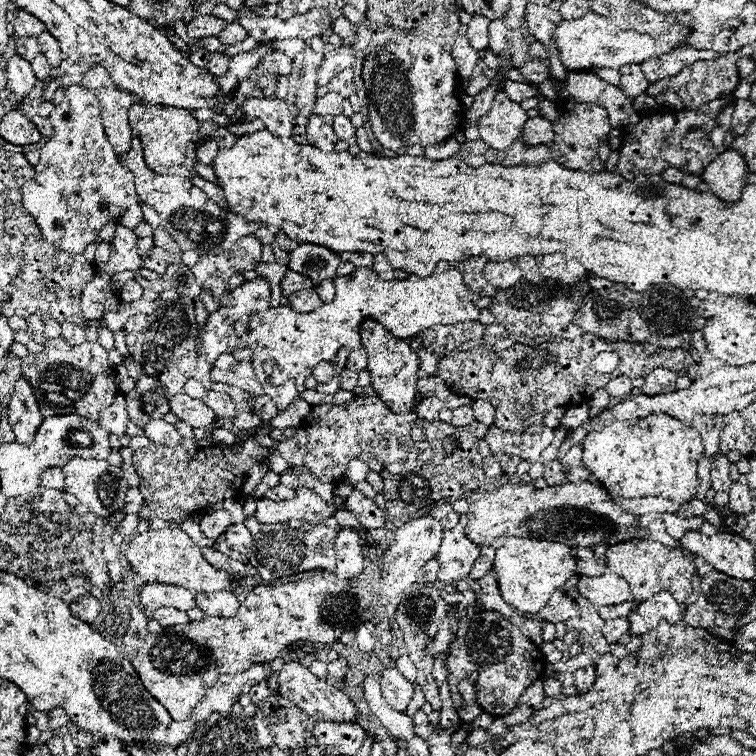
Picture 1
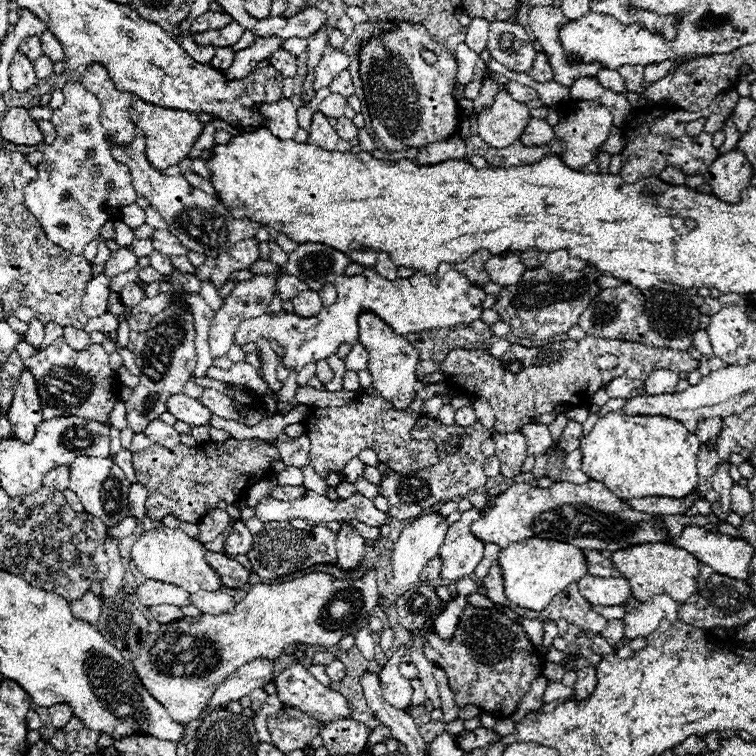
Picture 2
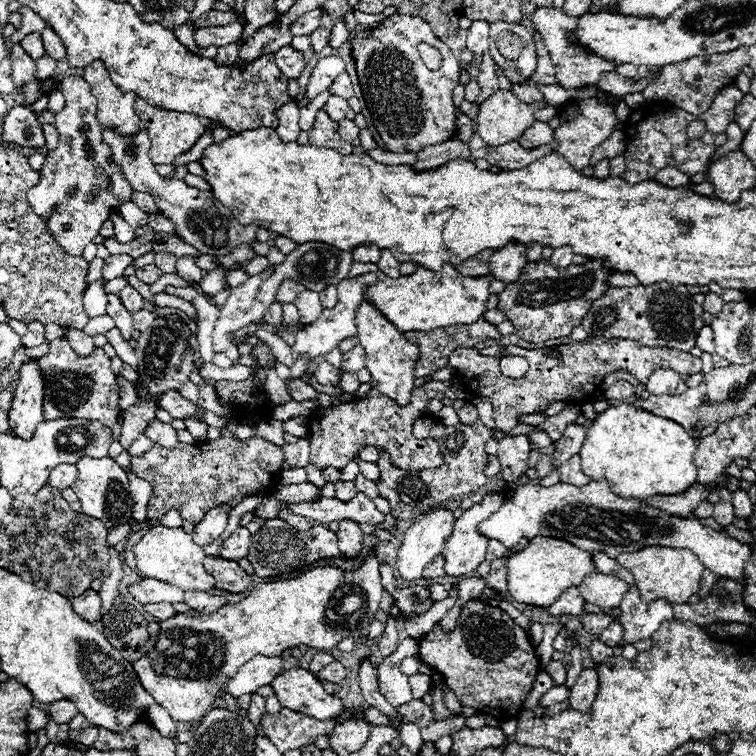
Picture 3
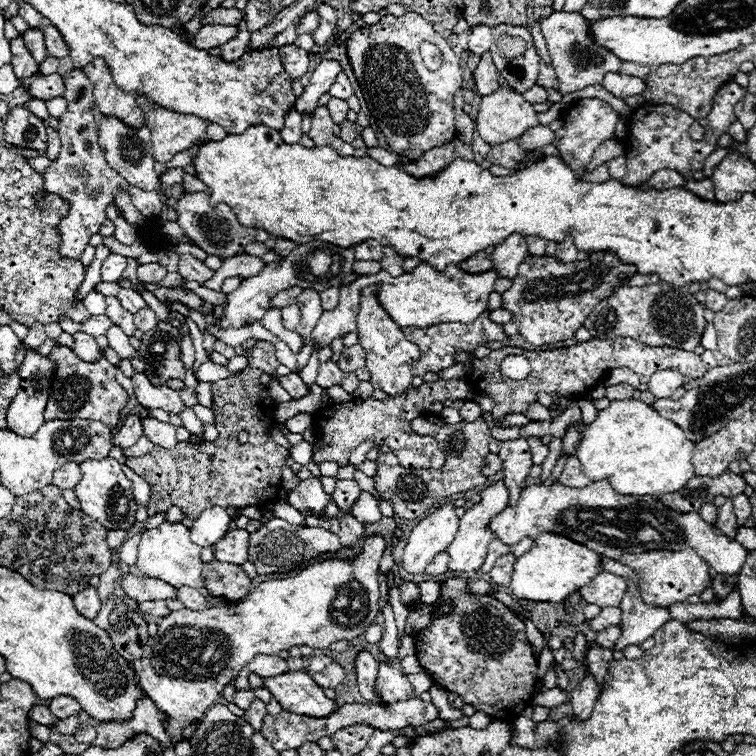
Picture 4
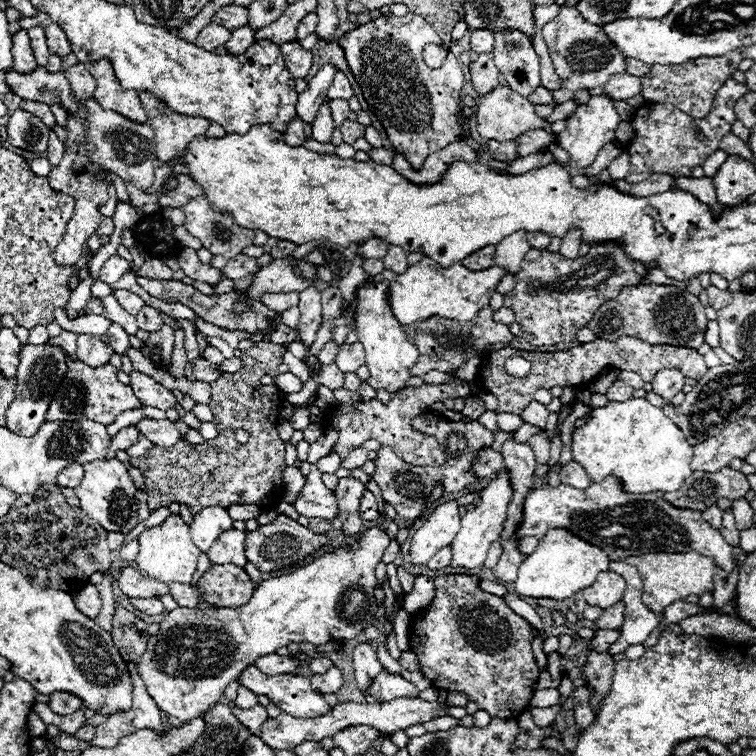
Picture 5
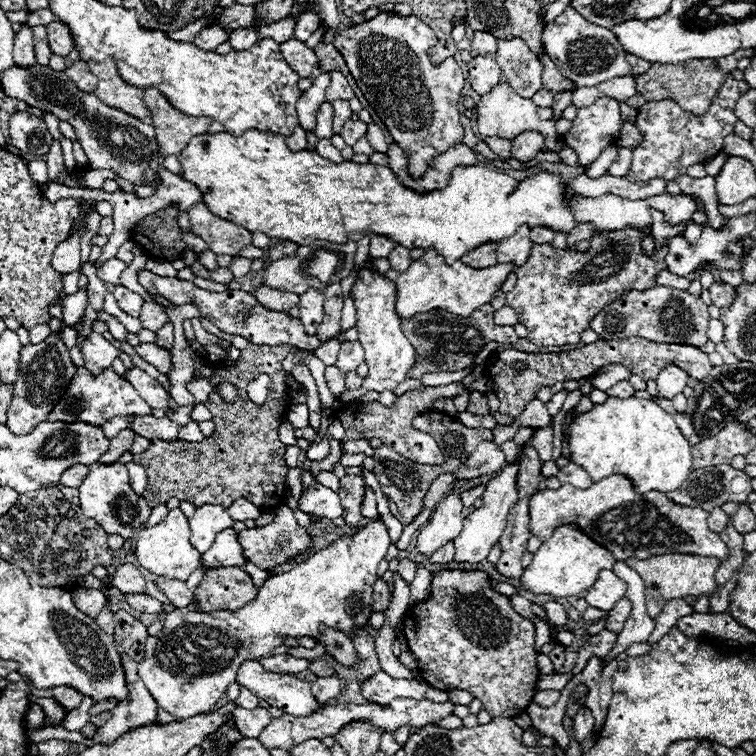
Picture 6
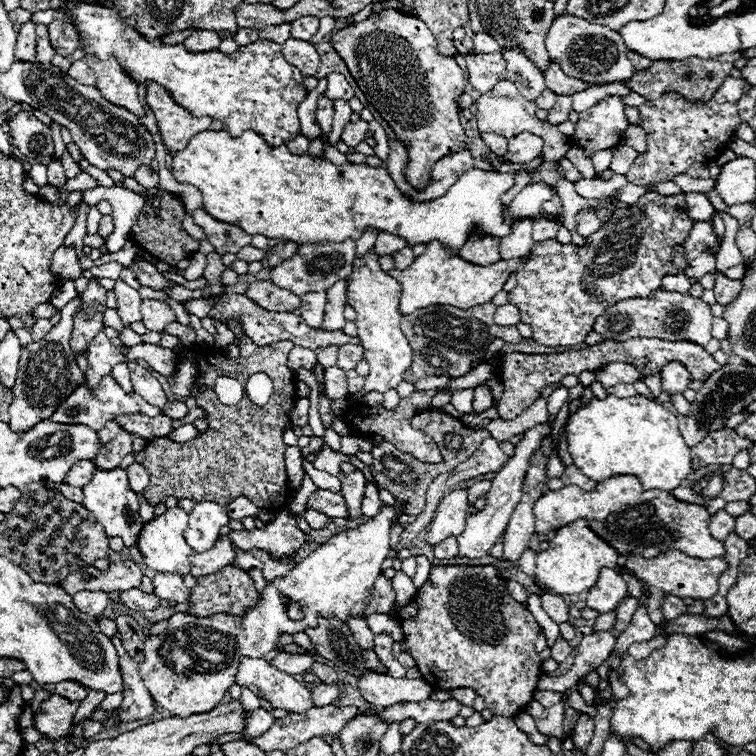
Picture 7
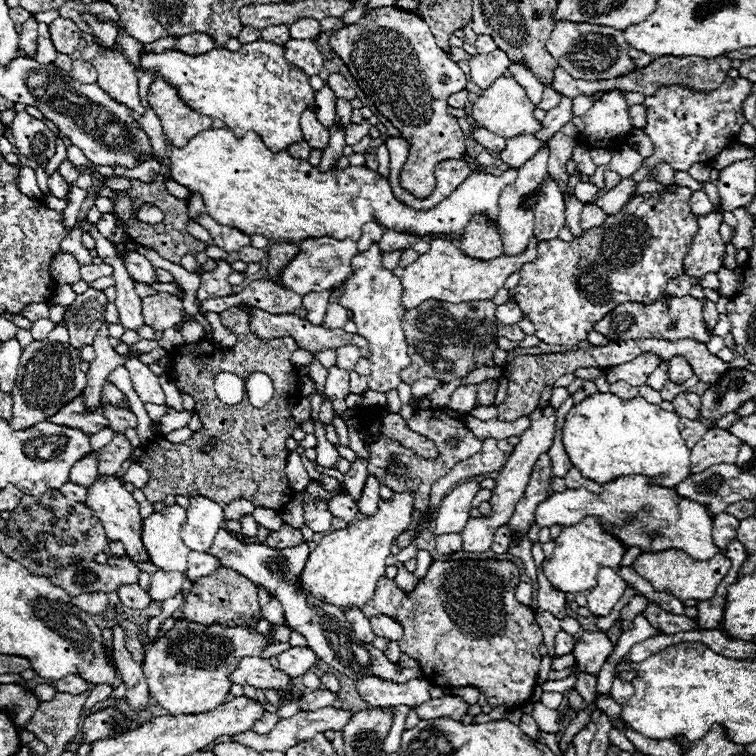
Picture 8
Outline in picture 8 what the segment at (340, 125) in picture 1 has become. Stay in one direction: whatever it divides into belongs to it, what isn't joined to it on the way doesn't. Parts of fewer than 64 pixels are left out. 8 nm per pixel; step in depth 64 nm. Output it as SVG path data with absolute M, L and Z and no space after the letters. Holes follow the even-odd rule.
M364 120L362 124L350 124L348 128L346 128L346 136L344 136L344 140L346 140L346 144L348 146L356 146L368 132L370 132L370 124L368 124L368 120Z

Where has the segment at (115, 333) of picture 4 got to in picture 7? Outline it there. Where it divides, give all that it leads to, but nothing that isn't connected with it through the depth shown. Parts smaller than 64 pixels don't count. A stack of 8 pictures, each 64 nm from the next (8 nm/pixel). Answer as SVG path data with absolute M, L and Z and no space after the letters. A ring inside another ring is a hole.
M106 310L104 312L104 326L110 326L110 328L118 330L118 334L124 330L124 324L122 324L122 320L120 320L116 310Z

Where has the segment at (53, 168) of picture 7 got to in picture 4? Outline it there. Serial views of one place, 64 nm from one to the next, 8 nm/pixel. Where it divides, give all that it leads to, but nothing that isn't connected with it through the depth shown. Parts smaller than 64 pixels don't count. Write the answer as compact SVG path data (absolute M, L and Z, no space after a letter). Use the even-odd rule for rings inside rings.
M46 126L46 134L48 134L48 148L46 148L46 156L52 160L56 158L56 154L60 152L60 136L54 128Z

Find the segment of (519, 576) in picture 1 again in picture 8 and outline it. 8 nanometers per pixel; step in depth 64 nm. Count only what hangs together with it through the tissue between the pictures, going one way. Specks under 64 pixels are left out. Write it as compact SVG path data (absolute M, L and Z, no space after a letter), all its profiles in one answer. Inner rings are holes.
M584 518L578 524L564 528L554 542L556 542L556 548L554 548L552 556L542 562L542 570L548 578L548 582L564 594L592 590L596 586L598 570L604 566L618 568L620 560L626 552L620 546L620 542L616 542L608 532L600 530L600 524L596 518Z

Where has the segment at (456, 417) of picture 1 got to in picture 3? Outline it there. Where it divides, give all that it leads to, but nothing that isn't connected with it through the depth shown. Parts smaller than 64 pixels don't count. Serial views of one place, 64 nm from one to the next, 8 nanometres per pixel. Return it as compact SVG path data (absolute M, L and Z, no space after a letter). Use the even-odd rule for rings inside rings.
M470 402L464 404L460 410L458 410L458 418L462 424L474 424L478 420L478 412L476 412L476 406L472 406Z

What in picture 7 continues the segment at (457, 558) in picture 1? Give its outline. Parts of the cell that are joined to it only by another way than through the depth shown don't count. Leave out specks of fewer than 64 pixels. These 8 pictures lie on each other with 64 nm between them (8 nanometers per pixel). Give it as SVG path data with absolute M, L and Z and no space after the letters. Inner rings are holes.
M538 424L530 430L526 430L524 434L524 440L516 444L516 452L514 456L506 462L506 466L494 476L492 480L492 486L490 490L486 492L486 506L484 510L476 512L476 514L470 514L466 518L466 528L464 532L458 536L458 556L464 556L464 558L482 558L490 552L490 548L496 544L496 540L502 536L508 520L510 520L510 514L514 510L514 506L520 502L520 496L522 496L522 482L524 482L524 474L528 470L528 464L530 464L530 458L536 450L540 450L540 438L546 436L550 430L548 430L548 424Z

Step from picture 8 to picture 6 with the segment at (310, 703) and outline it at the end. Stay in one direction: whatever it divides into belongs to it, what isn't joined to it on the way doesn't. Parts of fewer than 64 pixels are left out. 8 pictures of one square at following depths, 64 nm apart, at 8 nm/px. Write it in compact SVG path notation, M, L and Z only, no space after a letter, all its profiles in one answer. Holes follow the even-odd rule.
M332 674L326 678L316 678L310 682L310 686L312 686L312 694L316 694L316 698L320 698L320 702L326 702L340 694L338 674Z

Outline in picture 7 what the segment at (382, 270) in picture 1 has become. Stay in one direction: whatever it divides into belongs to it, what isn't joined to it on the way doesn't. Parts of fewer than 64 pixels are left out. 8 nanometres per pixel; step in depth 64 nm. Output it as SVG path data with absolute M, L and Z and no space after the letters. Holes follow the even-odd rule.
M402 248L398 252L392 254L394 256L394 264L396 264L396 270L404 270L408 268L412 262L414 262L414 254L412 254L412 248Z

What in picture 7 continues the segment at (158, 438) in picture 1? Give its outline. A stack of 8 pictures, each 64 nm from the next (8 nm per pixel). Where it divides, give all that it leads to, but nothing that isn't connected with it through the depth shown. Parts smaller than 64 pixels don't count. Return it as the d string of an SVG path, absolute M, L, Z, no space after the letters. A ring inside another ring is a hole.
M124 414L124 416L116 416L114 418L124 430L138 434L146 440L152 438L162 438L162 436L170 436L170 432L174 432L172 420L168 416L156 416L156 418L148 418L148 416L140 416L140 414Z

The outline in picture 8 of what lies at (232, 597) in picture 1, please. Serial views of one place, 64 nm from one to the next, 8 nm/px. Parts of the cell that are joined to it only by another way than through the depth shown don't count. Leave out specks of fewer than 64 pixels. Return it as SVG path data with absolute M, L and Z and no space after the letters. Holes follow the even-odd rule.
M158 570L150 576L150 598L164 602L168 598L174 598L180 590L182 590L182 582L184 582L184 574L182 572L164 572Z

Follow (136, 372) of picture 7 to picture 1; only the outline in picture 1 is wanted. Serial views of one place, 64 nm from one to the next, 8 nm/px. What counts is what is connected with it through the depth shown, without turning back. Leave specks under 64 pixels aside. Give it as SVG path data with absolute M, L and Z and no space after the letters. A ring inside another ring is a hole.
M184 392L176 394L176 398L172 398L170 410L172 410L172 414L178 416L178 420L182 420L184 424L188 424L192 428L204 428L216 420L216 414L212 412L212 408L208 408L202 400L190 398Z

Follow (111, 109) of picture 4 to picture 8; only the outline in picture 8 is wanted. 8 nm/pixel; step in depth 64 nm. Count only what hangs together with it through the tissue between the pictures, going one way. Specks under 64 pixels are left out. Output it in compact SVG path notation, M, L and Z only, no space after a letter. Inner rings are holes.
M88 44L82 50L82 58L90 62L98 72L98 86L108 92L108 96L136 114L144 114L138 98L138 76L136 68L118 50L102 52L100 46Z

